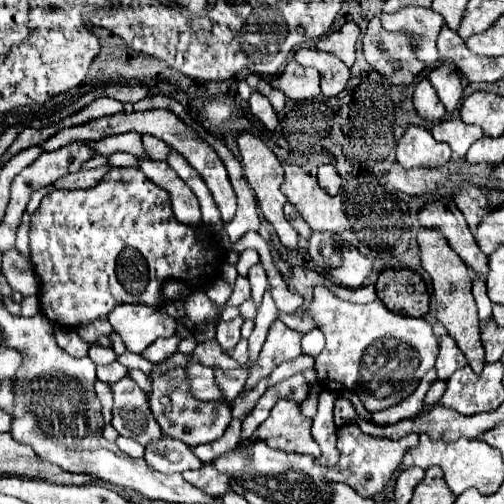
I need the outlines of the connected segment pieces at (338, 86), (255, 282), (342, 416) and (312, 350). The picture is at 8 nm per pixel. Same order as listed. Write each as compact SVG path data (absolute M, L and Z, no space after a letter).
M300 49L296 53L296 61L302 67L314 67L320 73L324 97L340 95L350 79L350 69L332 53L322 53L316 49Z
M258 263L258 265L250 267L247 278L250 281L250 285L252 285L252 299L256 301L256 305L260 305L268 283L266 272L262 265Z
M338 397L336 405L334 405L334 423L336 423L336 427L342 427L342 425L354 421L354 417L356 417L356 411L354 411L352 403L346 401L344 397Z
M314 328L311 334L305 334L301 340L302 351L306 355L312 355L312 357L316 357L322 351L324 345L324 335L318 328Z

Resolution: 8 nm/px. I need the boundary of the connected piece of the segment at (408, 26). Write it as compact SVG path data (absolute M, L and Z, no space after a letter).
M404 7L392 15L380 15L380 19L386 31L402 31L406 35L416 35L414 49L420 61L424 61L426 65L434 65L440 61L436 37L444 25L444 19L438 17L438 13L422 7Z

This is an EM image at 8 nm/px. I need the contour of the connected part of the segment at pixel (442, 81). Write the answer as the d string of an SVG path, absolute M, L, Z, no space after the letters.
M442 63L440 67L436 67L434 71L430 71L428 75L432 87L438 93L438 99L442 101L442 105L446 107L448 113L452 113L454 109L458 109L458 103L462 99L462 81L458 71L454 69L454 65L450 63Z

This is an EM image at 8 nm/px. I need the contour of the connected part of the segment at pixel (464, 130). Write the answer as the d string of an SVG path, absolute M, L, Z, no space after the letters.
M448 119L432 125L432 135L436 141L450 145L452 153L456 153L458 157L464 157L470 145L484 137L482 129L478 129L476 125L466 125L462 119Z

